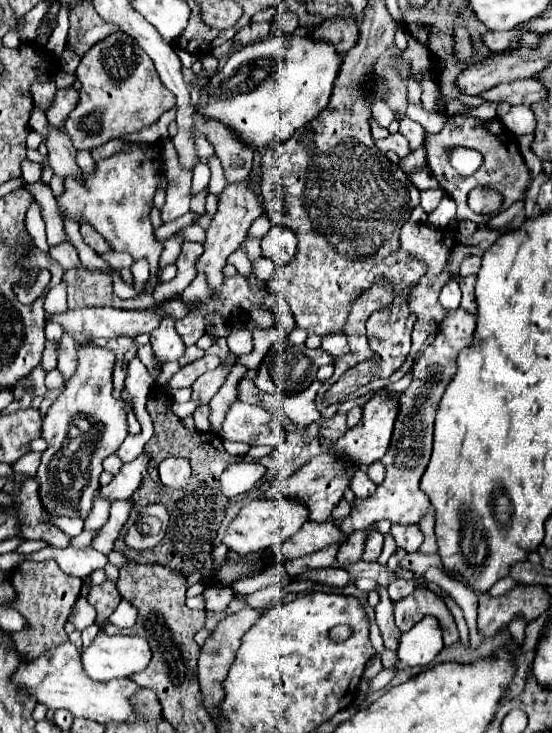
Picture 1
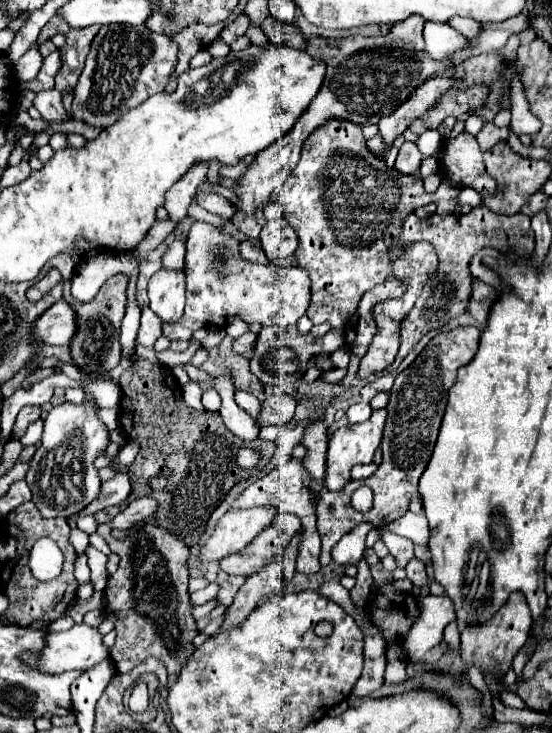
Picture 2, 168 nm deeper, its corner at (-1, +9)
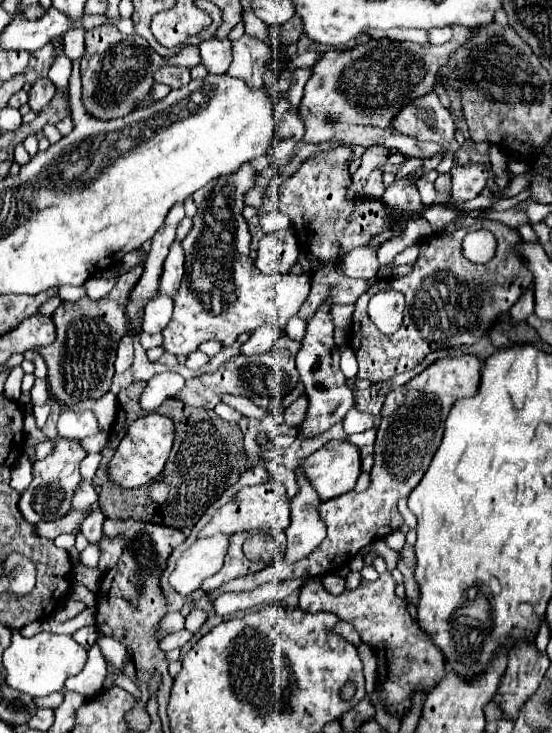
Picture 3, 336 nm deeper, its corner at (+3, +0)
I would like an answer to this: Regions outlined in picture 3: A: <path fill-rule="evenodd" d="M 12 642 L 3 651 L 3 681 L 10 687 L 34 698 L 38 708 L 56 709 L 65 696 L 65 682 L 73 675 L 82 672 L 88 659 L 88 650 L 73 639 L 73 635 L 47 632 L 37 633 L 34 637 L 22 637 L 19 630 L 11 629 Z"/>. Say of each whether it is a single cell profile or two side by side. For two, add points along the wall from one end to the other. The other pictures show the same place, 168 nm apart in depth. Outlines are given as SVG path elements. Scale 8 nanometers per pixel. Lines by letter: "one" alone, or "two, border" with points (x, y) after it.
A: two, border (63, 689), (61, 688), (45, 696), (34, 698)

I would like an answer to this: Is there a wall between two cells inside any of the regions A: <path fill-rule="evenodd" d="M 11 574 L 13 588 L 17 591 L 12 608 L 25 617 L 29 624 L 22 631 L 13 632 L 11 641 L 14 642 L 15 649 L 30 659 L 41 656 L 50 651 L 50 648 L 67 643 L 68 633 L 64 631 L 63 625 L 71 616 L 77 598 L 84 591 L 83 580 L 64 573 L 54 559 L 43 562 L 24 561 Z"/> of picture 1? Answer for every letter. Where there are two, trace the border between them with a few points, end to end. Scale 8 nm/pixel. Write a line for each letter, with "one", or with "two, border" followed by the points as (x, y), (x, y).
A: one

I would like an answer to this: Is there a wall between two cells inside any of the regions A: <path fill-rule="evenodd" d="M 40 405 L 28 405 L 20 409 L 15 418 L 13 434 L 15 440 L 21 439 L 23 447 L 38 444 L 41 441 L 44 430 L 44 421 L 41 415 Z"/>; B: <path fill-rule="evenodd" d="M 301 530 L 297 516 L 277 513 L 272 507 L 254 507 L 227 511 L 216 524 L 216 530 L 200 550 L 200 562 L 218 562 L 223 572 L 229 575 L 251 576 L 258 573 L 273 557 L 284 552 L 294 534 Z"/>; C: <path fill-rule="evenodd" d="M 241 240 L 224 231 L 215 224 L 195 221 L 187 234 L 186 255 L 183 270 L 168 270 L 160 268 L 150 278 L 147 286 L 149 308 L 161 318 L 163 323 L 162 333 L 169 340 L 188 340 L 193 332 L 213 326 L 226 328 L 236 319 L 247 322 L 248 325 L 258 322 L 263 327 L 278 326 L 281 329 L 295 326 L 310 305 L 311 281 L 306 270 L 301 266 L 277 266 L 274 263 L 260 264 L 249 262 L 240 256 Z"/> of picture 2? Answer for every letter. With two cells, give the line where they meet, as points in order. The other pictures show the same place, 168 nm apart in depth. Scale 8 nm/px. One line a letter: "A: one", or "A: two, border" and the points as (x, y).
A: two, border (41, 416), (27, 426), (21, 438)
B: two, border (276, 512), (270, 523), (248, 545), (226, 555), (219, 563)
C: two, border (183, 269), (186, 276), (184, 292), (186, 298), (183, 311), (178, 319), (163, 323)

